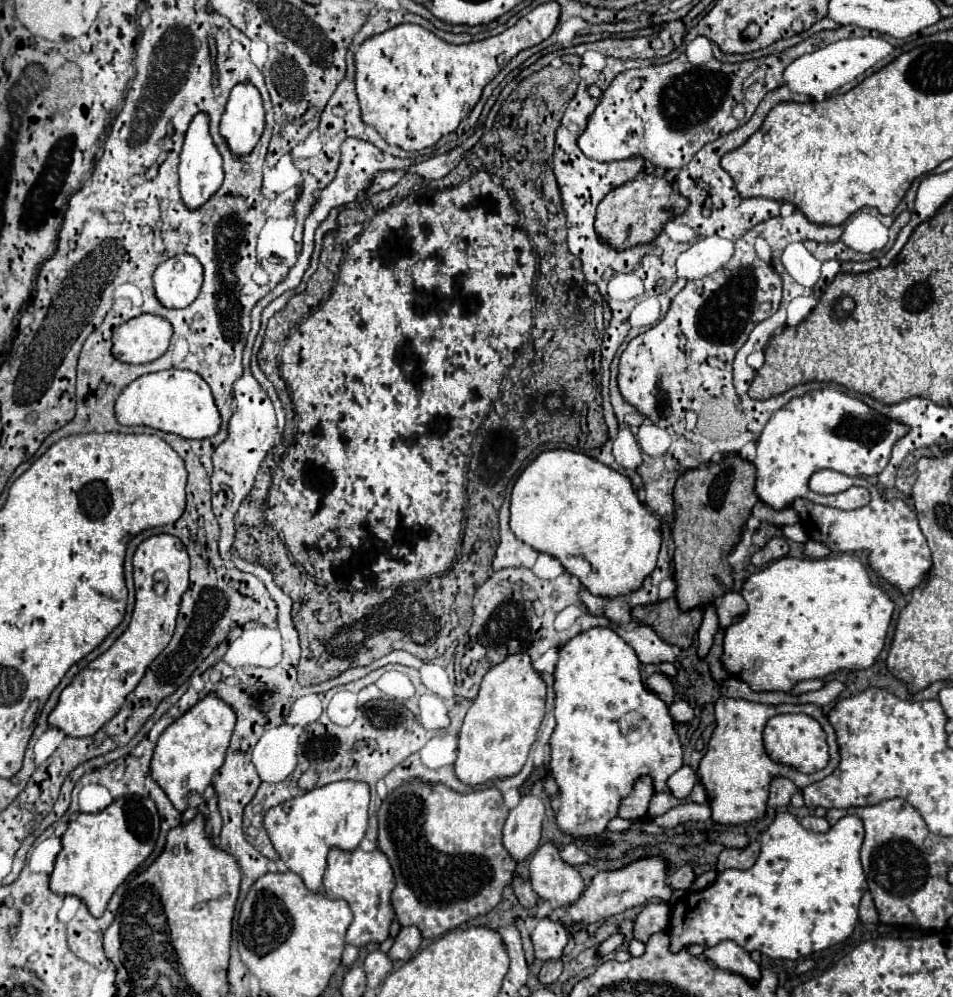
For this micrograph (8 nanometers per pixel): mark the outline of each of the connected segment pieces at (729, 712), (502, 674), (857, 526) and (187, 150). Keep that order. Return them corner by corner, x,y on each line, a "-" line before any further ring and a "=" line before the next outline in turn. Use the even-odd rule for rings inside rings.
720,696
716,700
714,706
716,712
716,728
710,736
708,742
708,750
704,754
704,758
700,760
698,766
698,776
700,782
706,790
708,796
708,804
712,808
712,820
716,824
722,826
734,826
734,824
742,824
742,822
750,822
756,818
762,818
766,814
766,800
768,800
768,788
772,778
788,778
792,780
800,790
830,776
834,772
834,768
840,762
840,754
838,754
838,742
836,742
836,734
834,728
830,726
826,714
822,712
820,706
816,704
778,704
778,706
768,706
768,704
758,704
758,702
750,702
750,700
736,700
736,698
726,698
-
786,712
804,712
812,718
816,718
822,728
828,734
828,744
830,744
830,762
824,770
814,772
814,774
800,774
798,770
790,768
790,766
780,766
776,762
772,762
766,752
764,752
764,742
762,742
762,730
768,718
776,716
776,714
786,714
=
526,654
508,656
502,664
492,666
482,680
480,692
472,702
458,740
456,776
466,786
478,786
490,780
504,780
516,776
536,740
540,722
544,718
546,684
532,668
=
860,478
860,484
866,486
872,494
872,500
862,508
840,510
840,508
814,504
806,498
794,500
792,508
798,512
800,526
804,528
810,540
821,542
832,552
866,550
870,568
876,574
880,574
886,582
896,586
904,596
908,596
928,576
932,568
930,548
918,526
916,512
900,498
892,498
892,500
882,498
878,490
864,478
=
198,112
186,130
184,148
180,154
180,194
188,208
200,208
220,186
224,180
222,156
210,136
210,116
206,112

